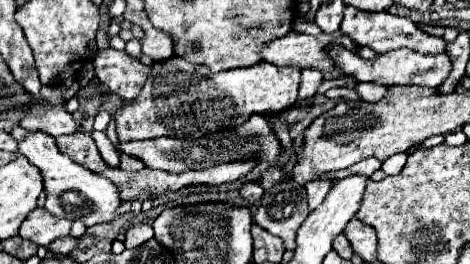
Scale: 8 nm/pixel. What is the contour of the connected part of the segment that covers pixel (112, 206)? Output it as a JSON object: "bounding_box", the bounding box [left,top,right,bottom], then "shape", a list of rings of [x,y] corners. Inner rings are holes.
{"bounding_box":[19,131,123,227],"shape":[[[29,131],[21,141],[19,141],[19,153],[25,155],[35,167],[41,169],[43,179],[45,179],[45,209],[53,213],[55,217],[63,217],[69,221],[83,221],[87,227],[99,225],[99,223],[111,223],[119,217],[119,207],[123,205],[119,197],[119,189],[113,181],[105,179],[99,173],[93,173],[85,169],[83,165],[71,161],[67,155],[63,155],[57,149],[55,137],[43,133],[43,131]],[[63,191],[73,191],[73,205],[67,205],[59,201],[59,195]]]}

